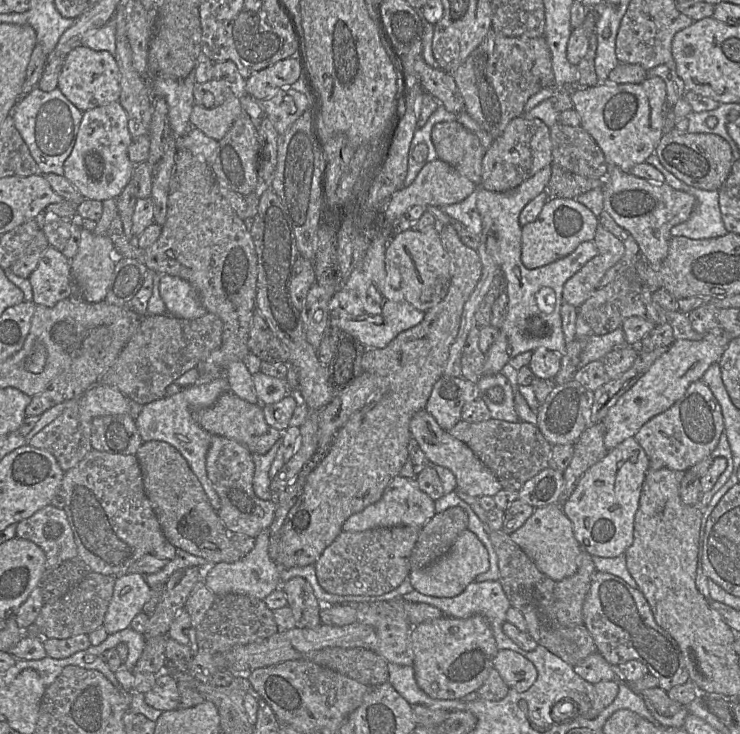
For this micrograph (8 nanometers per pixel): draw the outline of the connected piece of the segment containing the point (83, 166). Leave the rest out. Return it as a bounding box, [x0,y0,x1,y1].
[64,101,135,199]

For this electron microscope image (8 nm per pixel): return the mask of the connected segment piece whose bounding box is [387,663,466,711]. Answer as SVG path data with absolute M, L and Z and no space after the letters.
M388 663L387 667L390 684L412 706L421 704L431 709L438 708L438 710L466 710L466 702L460 699L440 700L425 694L417 685L412 666Z

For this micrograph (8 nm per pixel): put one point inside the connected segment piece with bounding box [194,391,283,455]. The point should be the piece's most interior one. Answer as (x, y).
(232, 417)

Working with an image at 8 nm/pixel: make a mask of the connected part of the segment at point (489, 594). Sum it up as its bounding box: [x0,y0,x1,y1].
[403,581,522,656]

